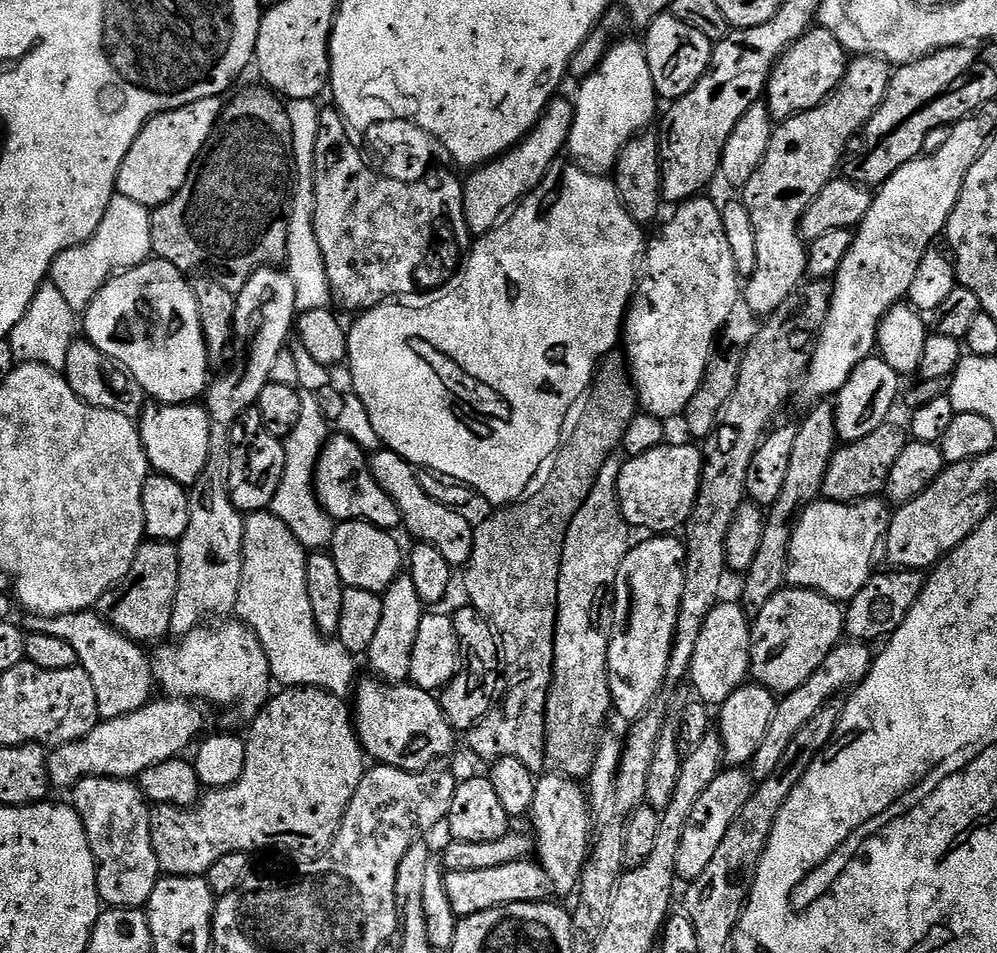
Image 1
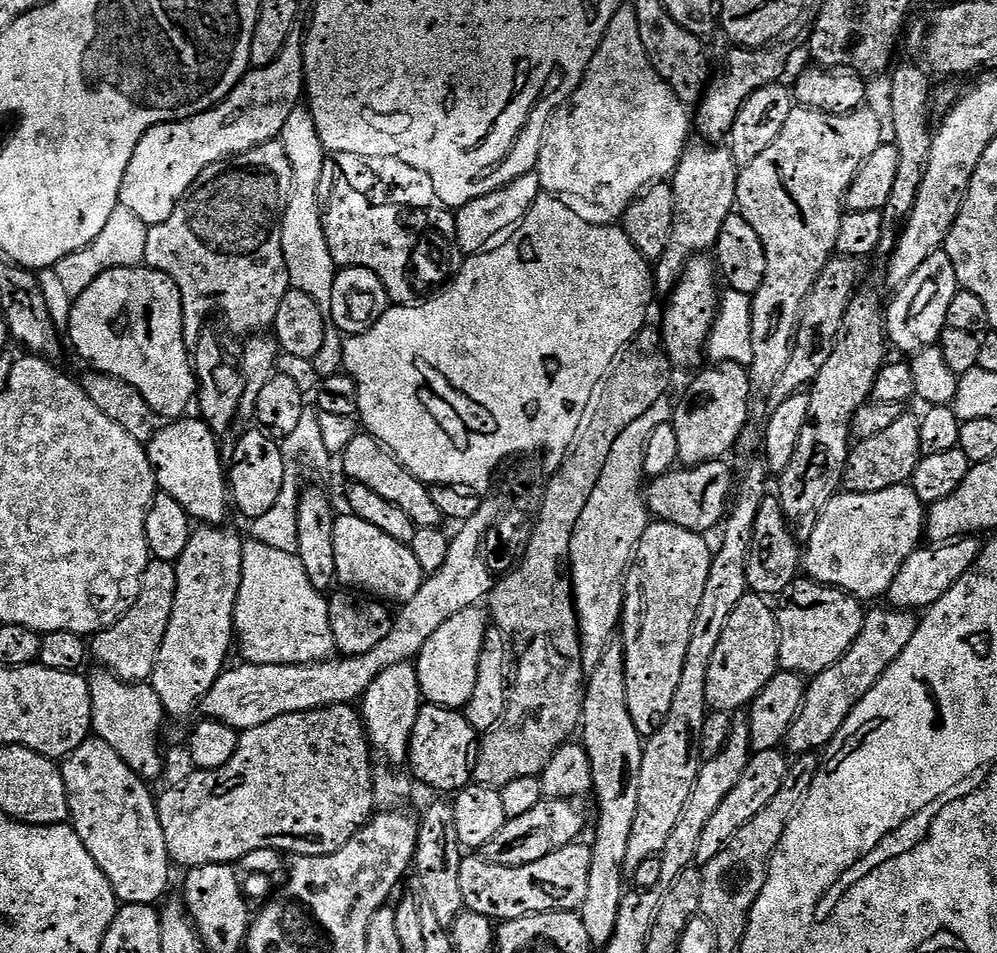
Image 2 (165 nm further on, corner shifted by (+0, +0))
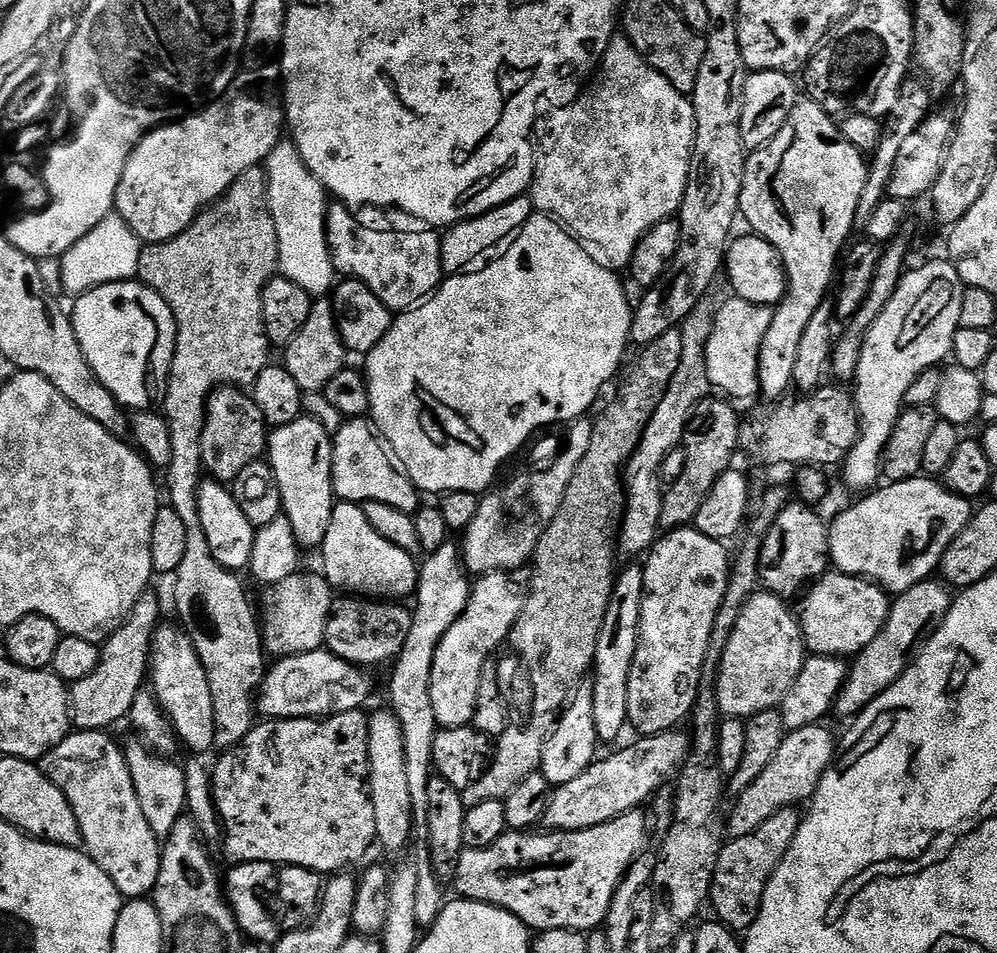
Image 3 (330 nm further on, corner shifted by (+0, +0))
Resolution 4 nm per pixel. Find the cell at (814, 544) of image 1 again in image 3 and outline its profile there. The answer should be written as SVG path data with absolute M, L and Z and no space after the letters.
M923 475L915 476L913 480L885 483L857 500L860 501L850 505L836 521L831 521L828 529L831 567L837 572L873 581L889 594L905 592L910 590L910 586L929 579L939 569L950 542L962 534L974 511L969 501L954 495L939 479L925 478Z

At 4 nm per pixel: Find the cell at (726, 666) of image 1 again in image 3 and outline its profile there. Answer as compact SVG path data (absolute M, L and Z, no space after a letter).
M767 590L757 591L746 602L742 614L738 614L738 626L730 634L726 654L722 658L722 670L718 674L718 702L721 713L728 718L747 718L776 708L784 701L784 695L794 686L806 659L804 635L797 613L787 608L785 601Z

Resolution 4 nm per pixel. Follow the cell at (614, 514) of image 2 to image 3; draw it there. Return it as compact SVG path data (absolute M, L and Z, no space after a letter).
M708 298L701 300L680 325L682 362L674 378L670 378L670 386L662 402L658 402L658 410L654 410L654 418L650 418L642 434L642 442L638 442L634 454L623 469L622 479L626 489L626 499L622 519L618 524L618 552L621 557L640 555L643 557L661 535L660 515L666 488L660 478L660 467L664 465L664 459L670 450L681 447L684 432L688 429L692 415L696 413L696 405L710 392L705 347L711 336L717 312L717 305L711 304L710 301Z

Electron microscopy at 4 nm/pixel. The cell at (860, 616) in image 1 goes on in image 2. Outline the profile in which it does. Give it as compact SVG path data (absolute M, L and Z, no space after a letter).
M965 536L962 540L952 540L948 544L932 544L921 546L906 558L906 562L900 567L900 573L890 582L886 593L886 600L893 608L905 610L926 610L938 598L942 598L974 566L974 562L980 557L981 541L976 536Z

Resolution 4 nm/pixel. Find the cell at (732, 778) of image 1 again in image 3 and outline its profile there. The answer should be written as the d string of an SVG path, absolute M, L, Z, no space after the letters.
M823 723L811 724L785 735L770 766L766 766L766 770L762 770L762 774L754 778L747 790L735 797L736 805L733 806L732 813L729 811L726 816L726 832L731 839L737 840L746 838L746 834L754 834L762 826L762 822L778 814L778 810L811 801L812 795L818 790L822 774L826 774L838 755L837 737L832 737L831 730L824 727Z

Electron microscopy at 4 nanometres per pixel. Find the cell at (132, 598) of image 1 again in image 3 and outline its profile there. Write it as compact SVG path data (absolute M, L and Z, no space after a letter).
M149 590L138 598L134 610L117 632L103 641L100 650L98 670L90 678L82 678L71 685L70 703L73 725L81 732L102 732L129 715L134 700L145 687L144 675L150 672L152 642L156 639L156 629L162 623L160 600Z

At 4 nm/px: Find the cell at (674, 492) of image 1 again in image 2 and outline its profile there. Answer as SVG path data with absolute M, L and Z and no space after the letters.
M711 460L693 468L677 467L664 476L657 476L647 485L646 499L649 513L657 521L682 526L691 532L708 534L712 527L725 519L734 492L734 478L724 460Z

